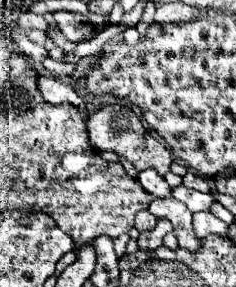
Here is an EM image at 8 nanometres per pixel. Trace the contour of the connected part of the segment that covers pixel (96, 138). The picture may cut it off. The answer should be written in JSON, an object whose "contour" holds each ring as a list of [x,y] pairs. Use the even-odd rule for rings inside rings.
{"contour":[[[104,106],[102,110],[90,114],[90,118],[86,120],[86,126],[88,126],[88,134],[90,134],[90,144],[98,152],[100,150],[112,150],[112,152],[128,158],[136,170],[154,168],[160,176],[170,172],[170,164],[172,164],[170,150],[142,126],[142,120],[138,118],[136,112],[132,112],[128,108]]]}

